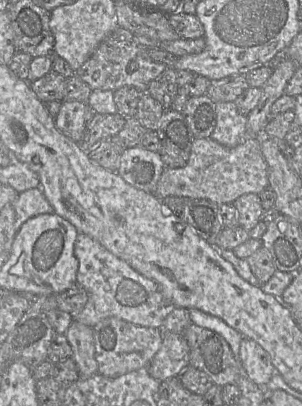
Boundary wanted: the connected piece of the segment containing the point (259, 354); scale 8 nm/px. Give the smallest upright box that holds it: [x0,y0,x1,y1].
[239,337,275,387]

